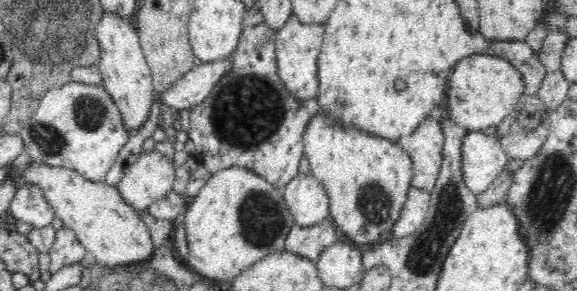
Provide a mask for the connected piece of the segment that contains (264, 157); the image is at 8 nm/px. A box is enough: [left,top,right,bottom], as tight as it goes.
[183,23,311,200]

